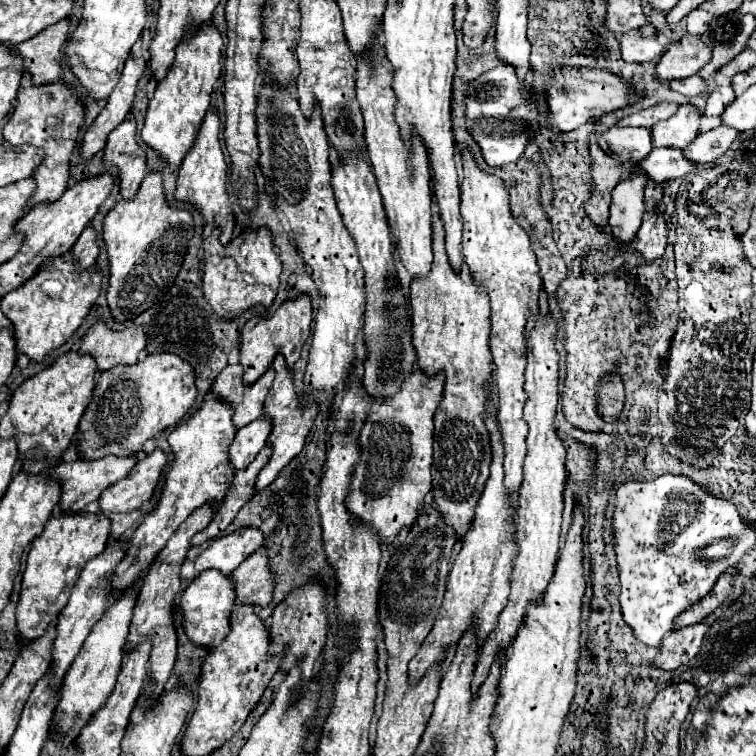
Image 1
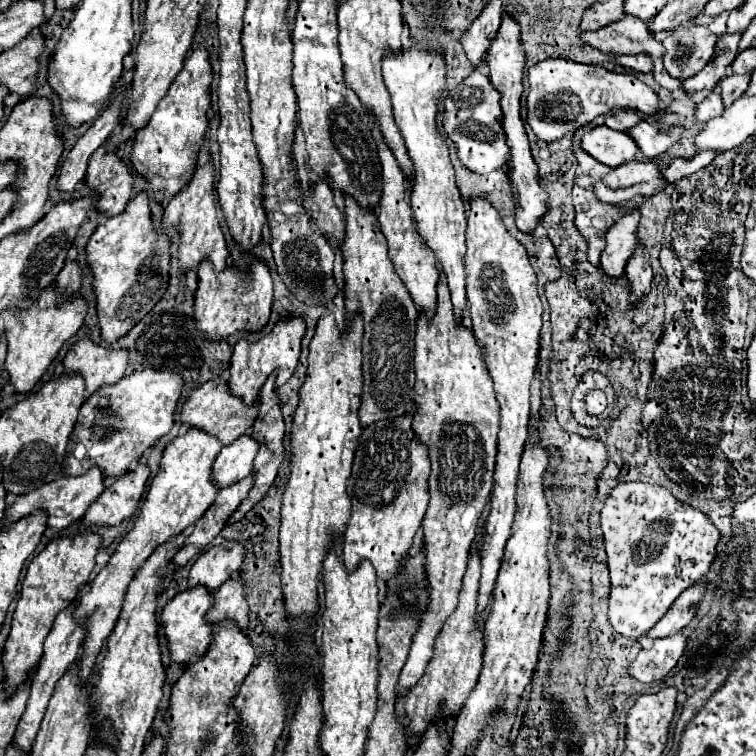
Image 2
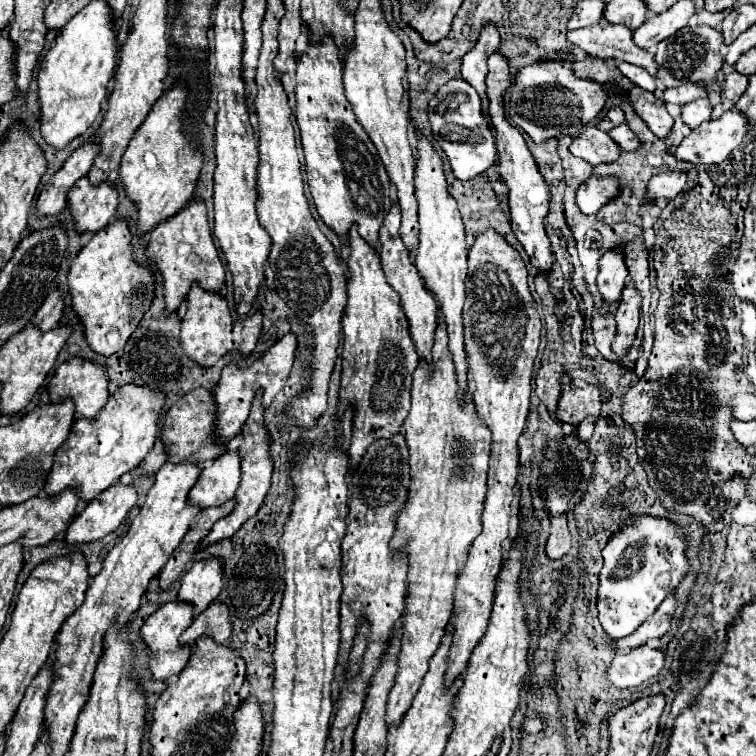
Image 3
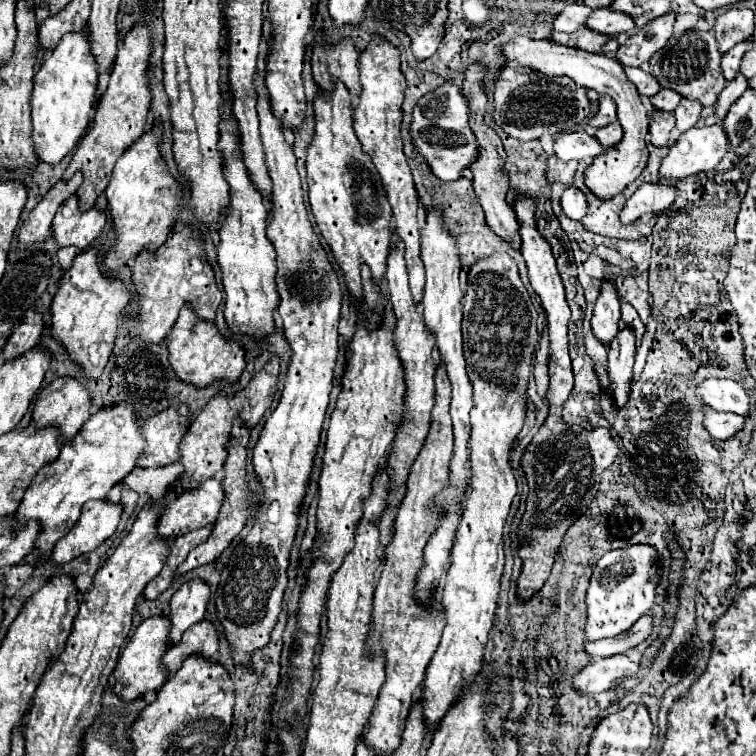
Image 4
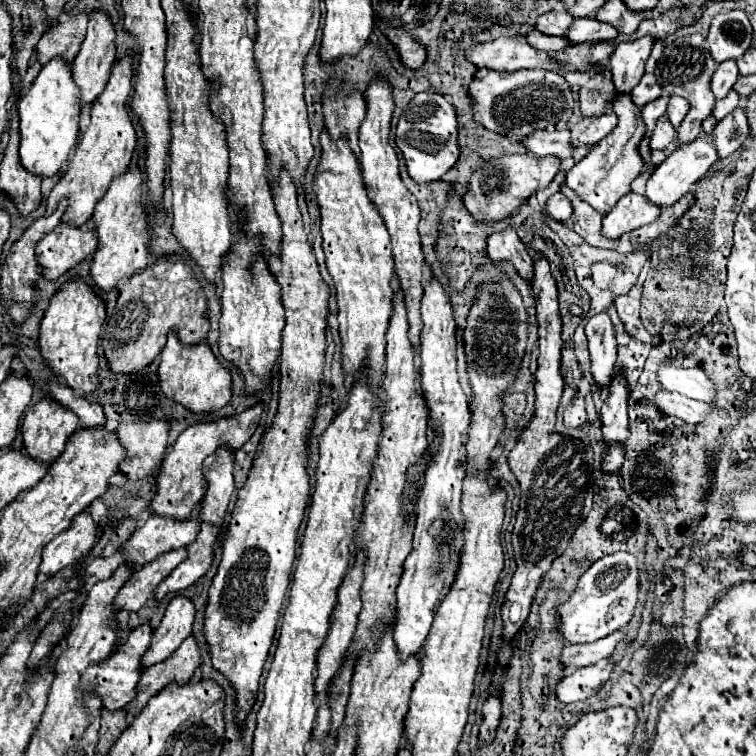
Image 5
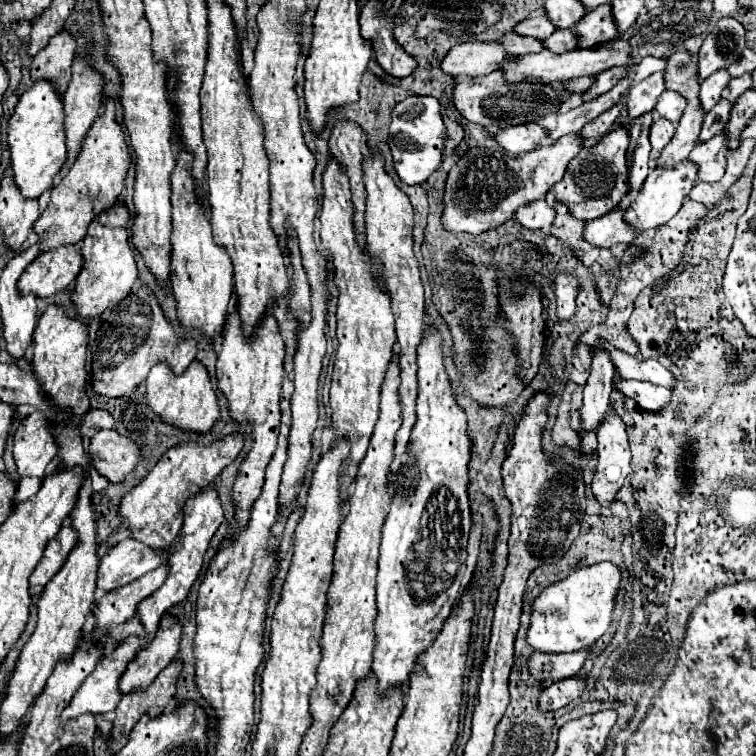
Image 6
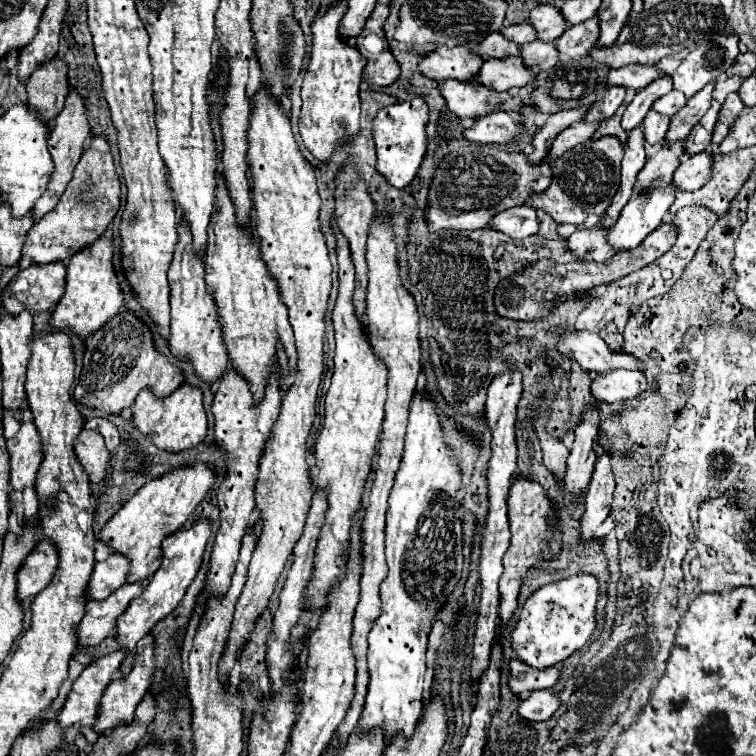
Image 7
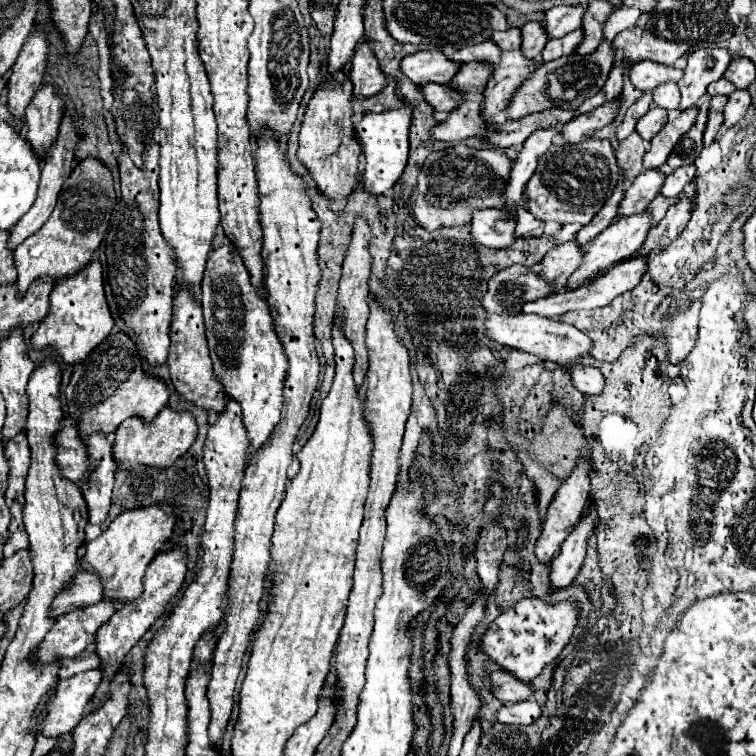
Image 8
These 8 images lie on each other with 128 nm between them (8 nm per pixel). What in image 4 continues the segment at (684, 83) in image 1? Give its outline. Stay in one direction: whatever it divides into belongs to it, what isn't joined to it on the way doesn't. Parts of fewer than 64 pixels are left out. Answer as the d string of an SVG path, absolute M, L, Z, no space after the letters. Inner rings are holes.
M578 28L578 32L566 34L566 32L552 32L550 34L550 42L558 42L562 46L572 46L572 48L582 48L586 52L616 52L618 50L618 42L612 40L610 36L602 36L598 32L592 32L588 28Z

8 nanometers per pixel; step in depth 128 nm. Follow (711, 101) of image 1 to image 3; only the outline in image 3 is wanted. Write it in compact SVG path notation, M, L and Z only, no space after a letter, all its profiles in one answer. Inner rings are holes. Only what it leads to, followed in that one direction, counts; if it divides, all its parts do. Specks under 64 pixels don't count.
M708 98L694 100L694 102L682 106L682 122L684 122L688 128L692 128L692 130L694 130L696 126L700 126L702 122L710 120L710 114L712 114L712 106L710 106Z

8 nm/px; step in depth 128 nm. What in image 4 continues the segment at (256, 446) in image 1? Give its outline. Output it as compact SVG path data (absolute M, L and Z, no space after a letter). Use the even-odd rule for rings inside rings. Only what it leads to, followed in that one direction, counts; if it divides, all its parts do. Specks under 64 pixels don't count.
M210 478L202 484L202 488L182 494L166 504L166 512L162 512L162 524L158 526L158 532L174 540L186 532L204 528L206 524L212 524L216 520L222 500L222 480Z

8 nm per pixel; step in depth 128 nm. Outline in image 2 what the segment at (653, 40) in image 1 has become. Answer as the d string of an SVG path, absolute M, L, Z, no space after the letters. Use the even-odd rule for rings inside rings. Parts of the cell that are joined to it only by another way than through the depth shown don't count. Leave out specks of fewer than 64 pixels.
M620 56L618 58L618 64L626 70L632 70L632 72L642 72L642 74L648 74L652 70L652 60L650 56Z

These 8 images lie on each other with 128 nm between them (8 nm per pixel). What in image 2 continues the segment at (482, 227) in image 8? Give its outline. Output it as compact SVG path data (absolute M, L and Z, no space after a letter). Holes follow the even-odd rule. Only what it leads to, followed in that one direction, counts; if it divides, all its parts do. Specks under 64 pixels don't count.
M632 160L602 176L602 180L594 184L594 194L606 204L620 204L638 194L650 196L664 186L664 172L656 164L650 160Z

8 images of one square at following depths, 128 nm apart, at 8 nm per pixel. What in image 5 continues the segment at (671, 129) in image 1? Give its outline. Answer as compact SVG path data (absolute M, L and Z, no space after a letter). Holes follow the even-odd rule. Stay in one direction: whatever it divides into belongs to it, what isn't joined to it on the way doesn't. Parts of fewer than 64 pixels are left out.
M610 110L606 112L604 116L598 116L598 118L592 118L590 122L586 122L582 134L580 134L580 142L582 144L598 144L604 136L608 136L614 126L616 126L616 114Z

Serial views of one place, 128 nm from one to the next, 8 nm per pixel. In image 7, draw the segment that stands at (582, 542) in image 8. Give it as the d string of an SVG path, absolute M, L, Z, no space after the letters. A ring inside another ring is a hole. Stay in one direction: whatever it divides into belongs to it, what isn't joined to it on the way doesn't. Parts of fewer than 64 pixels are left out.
M602 454L596 462L592 482L584 500L584 514L580 518L580 540L586 542L594 538L596 528L608 518L610 502L614 492L614 474L610 468L610 456Z

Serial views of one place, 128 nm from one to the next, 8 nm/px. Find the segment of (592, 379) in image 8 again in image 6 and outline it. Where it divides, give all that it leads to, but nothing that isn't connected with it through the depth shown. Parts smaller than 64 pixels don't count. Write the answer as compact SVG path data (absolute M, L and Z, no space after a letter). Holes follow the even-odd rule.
M618 380L614 382L614 388L624 398L636 400L636 404L640 404L644 410L650 410L650 412L662 410L670 396L670 390L662 386L654 386L650 382L640 382L640 380Z

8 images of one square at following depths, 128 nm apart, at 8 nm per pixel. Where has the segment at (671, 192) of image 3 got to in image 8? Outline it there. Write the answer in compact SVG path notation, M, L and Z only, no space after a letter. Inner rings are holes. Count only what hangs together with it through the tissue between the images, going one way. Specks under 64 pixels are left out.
M566 242L562 246L554 246L542 260L538 274L550 282L552 288L564 288L566 278L574 272L582 260L582 250L574 242Z

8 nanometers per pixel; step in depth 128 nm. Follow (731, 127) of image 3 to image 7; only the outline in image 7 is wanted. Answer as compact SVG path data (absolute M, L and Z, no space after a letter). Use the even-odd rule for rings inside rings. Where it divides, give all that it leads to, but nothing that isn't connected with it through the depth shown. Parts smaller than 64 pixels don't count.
M668 184L666 188L658 188L646 196L634 196L620 212L616 224L608 230L608 244L614 252L634 250L640 246L642 240L662 224L670 204L674 202L674 194L676 188Z

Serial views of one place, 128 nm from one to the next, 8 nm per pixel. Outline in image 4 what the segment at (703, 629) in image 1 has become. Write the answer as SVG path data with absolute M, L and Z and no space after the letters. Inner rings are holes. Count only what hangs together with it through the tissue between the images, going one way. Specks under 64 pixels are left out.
M626 654L592 660L572 678L572 686L580 694L598 694L604 690L612 690L622 682L622 678L636 674L638 666L640 664Z

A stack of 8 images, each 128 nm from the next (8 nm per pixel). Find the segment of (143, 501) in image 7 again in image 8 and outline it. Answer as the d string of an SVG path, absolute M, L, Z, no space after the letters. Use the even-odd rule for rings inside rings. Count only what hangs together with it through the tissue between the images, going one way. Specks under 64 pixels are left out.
M166 504L152 506L152 508L138 508L126 510L112 524L94 540L86 544L86 554L80 562L80 568L86 572L94 572L104 586L104 598L112 602L126 604L136 600L142 594L142 578L158 554L158 550L166 544L174 528L174 514L172 508Z

